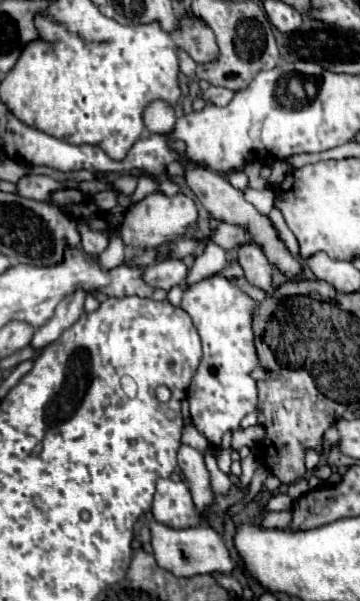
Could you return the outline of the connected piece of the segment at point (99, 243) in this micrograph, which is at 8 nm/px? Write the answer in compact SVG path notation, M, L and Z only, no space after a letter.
M78 222L78 232L82 238L82 242L80 242L82 250L92 256L98 256L108 246L108 234L92 230L86 222Z

